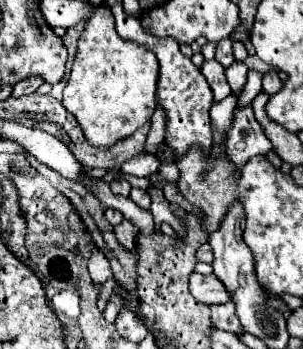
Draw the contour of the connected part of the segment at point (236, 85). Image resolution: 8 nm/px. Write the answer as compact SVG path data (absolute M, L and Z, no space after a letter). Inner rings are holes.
M234 61L228 69L226 69L226 81L232 89L234 95L240 95L240 91L244 89L244 83L246 83L246 73L248 73L248 67L242 63L242 61Z

